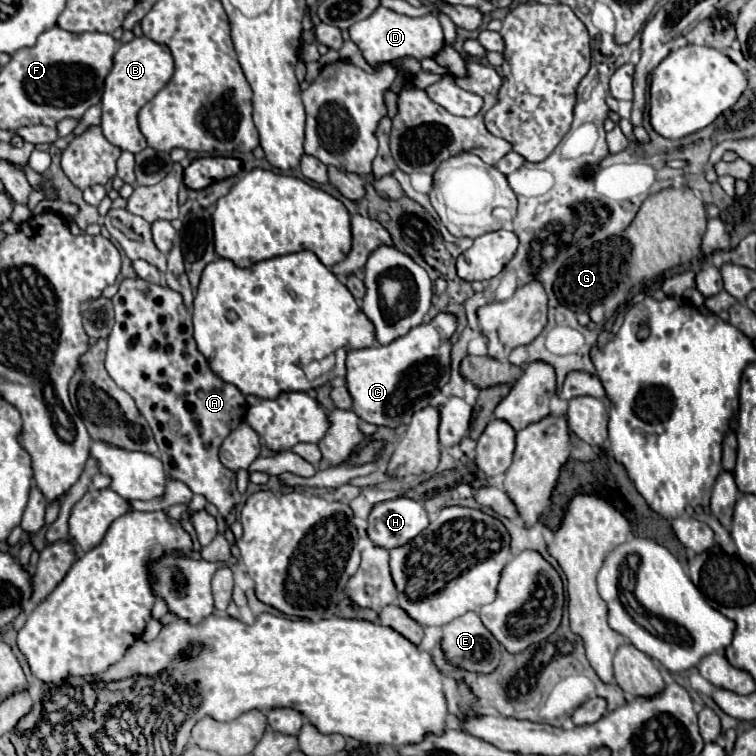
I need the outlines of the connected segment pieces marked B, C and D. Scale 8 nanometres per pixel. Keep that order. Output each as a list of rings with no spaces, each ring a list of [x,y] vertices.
[[[146,36],[134,38],[128,44],[122,44],[114,54],[114,66],[104,82],[102,94],[102,130],[108,142],[118,146],[120,150],[138,154],[146,148],[146,138],[138,128],[138,106],[142,108],[148,100],[154,98],[158,90],[166,86],[172,78],[174,60],[166,46],[148,40]]]
[[[440,312],[430,322],[412,328],[390,344],[376,344],[348,352],[346,382],[352,394],[352,410],[370,424],[396,428],[408,424],[412,414],[426,408],[450,380],[452,334],[458,328],[456,314]]]
[[[378,6],[368,18],[350,26],[350,38],[372,68],[378,68],[382,62],[396,62],[398,58],[414,58],[422,62],[424,58],[434,58],[444,48],[442,26],[434,14],[410,18],[384,6]]]

